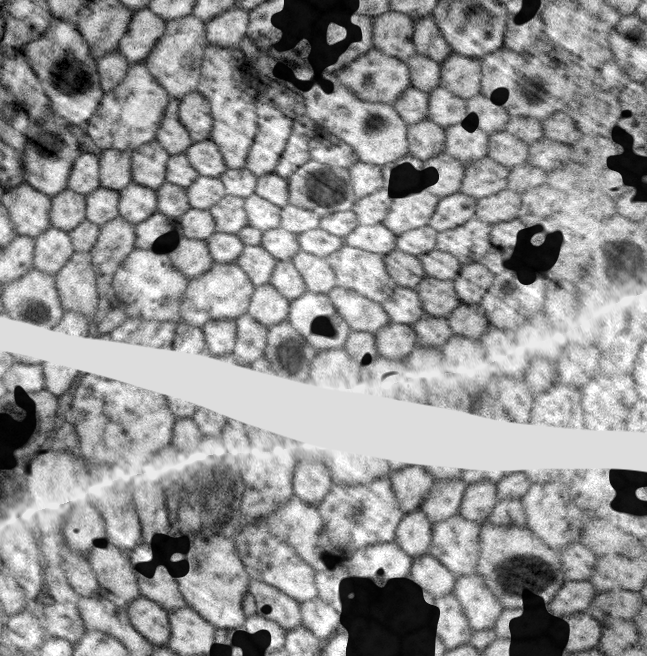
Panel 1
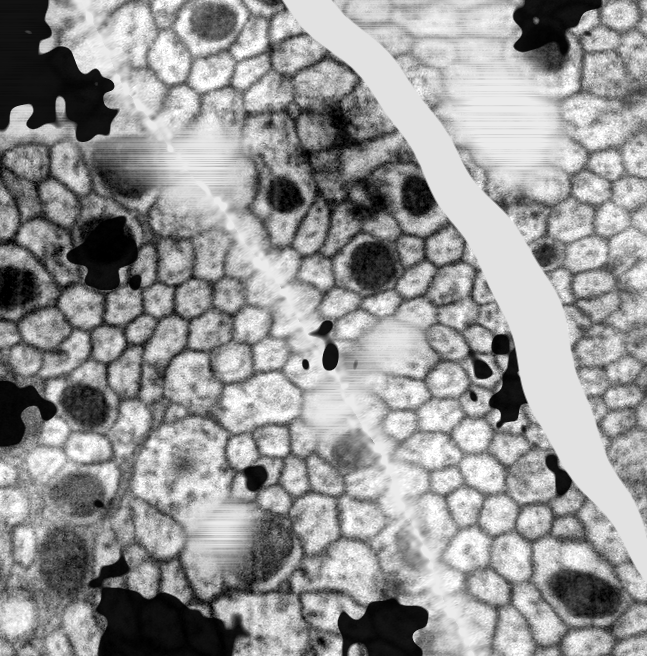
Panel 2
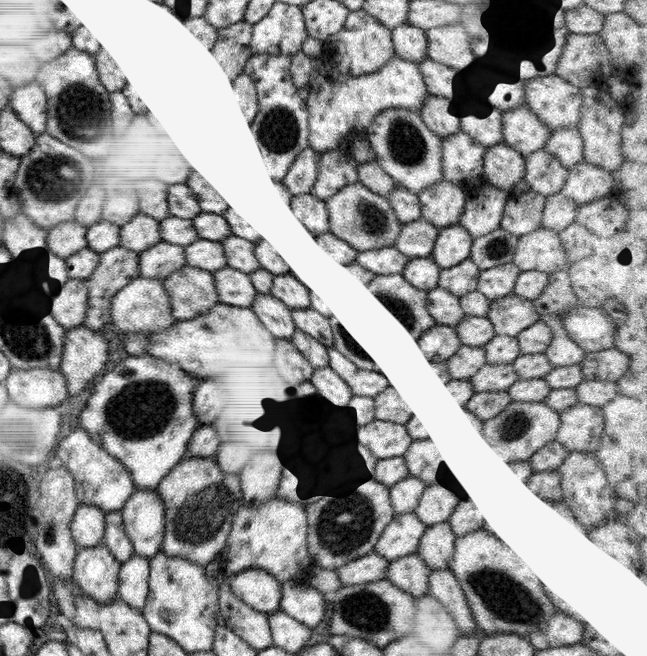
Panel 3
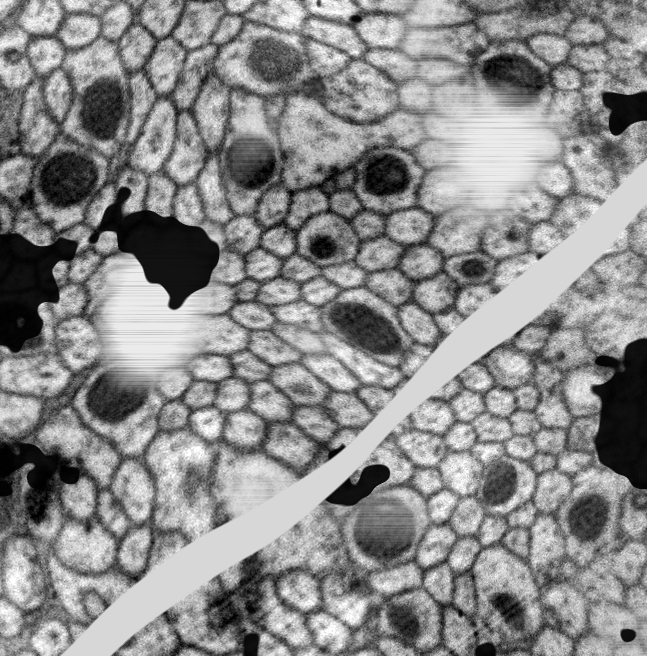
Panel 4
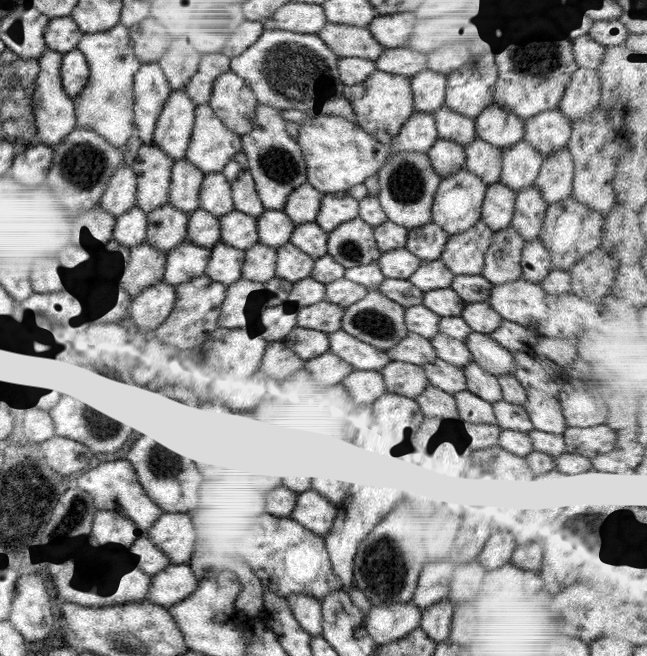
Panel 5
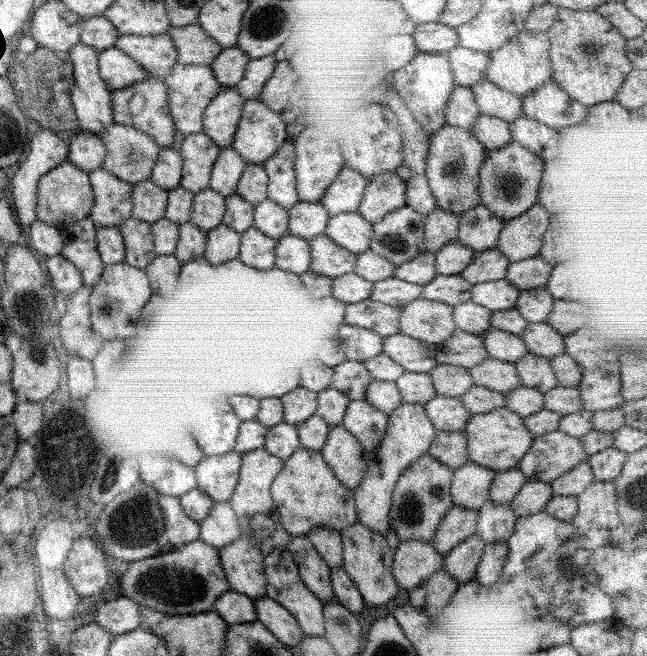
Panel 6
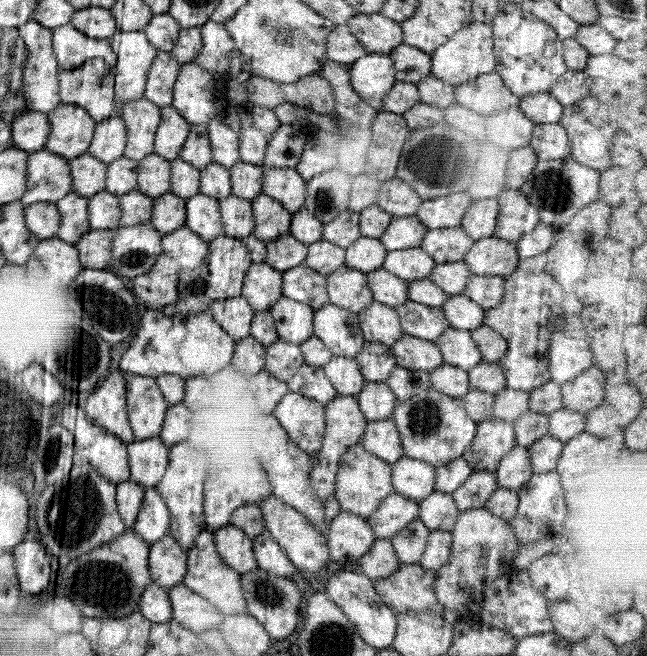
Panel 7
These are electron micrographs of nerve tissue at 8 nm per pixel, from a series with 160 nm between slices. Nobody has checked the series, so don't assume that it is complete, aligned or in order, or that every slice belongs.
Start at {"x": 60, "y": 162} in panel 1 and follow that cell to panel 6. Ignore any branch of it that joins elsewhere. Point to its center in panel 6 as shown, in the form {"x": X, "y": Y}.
{"x": 130, "y": 155}

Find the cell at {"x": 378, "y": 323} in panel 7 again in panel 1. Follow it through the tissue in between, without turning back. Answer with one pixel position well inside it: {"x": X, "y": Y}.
{"x": 402, "y": 306}

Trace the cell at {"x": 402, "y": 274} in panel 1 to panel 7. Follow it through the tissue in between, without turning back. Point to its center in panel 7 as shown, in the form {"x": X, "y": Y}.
{"x": 384, "y": 288}

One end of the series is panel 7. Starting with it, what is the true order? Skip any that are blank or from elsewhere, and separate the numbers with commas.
7, 6, 5, 4, 3, 2, 1

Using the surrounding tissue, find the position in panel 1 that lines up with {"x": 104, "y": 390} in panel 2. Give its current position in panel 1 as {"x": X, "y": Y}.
{"x": 47, "y": 291}

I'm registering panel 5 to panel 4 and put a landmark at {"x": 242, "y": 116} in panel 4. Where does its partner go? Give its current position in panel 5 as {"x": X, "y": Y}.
{"x": 268, "y": 124}

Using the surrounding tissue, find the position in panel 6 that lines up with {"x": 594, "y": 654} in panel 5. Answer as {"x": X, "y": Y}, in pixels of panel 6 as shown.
{"x": 625, "y": 612}

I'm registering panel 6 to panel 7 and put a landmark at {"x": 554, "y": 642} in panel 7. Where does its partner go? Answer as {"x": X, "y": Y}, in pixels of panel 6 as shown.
{"x": 608, "y": 626}

